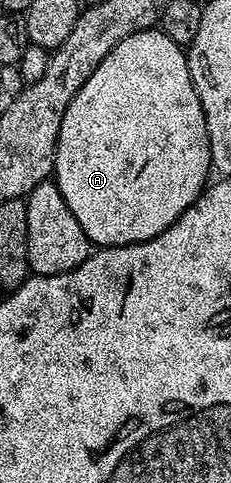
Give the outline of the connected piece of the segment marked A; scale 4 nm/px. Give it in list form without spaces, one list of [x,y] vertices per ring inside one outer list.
[[[160,30],[136,32],[123,38],[123,42],[119,42],[115,50],[111,50],[111,54],[103,58],[103,62],[99,62],[91,78],[83,82],[75,98],[71,98],[71,106],[67,106],[63,114],[57,139],[57,161],[53,164],[53,170],[57,189],[63,194],[67,206],[71,206],[71,214],[75,214],[79,226],[83,226],[83,234],[87,234],[90,245],[118,248],[124,244],[142,244],[145,240],[155,238],[163,230],[167,230],[167,226],[176,222],[183,214],[183,210],[190,208],[200,198],[210,179],[208,176],[211,176],[211,150],[207,122],[203,114],[203,106],[199,102],[199,94],[193,85],[186,49],[171,38],[167,38],[167,34]]]

